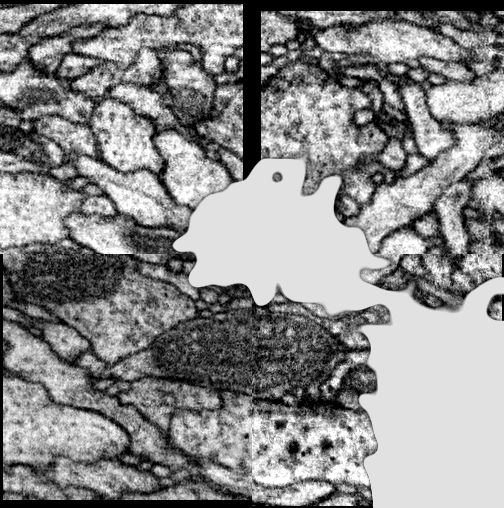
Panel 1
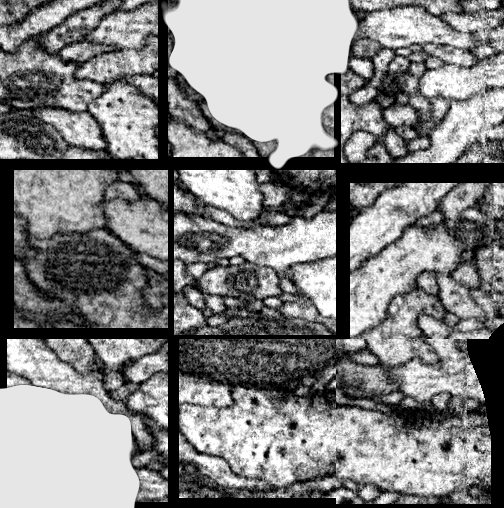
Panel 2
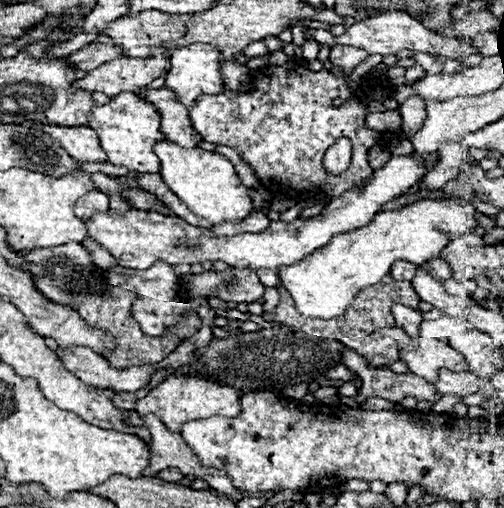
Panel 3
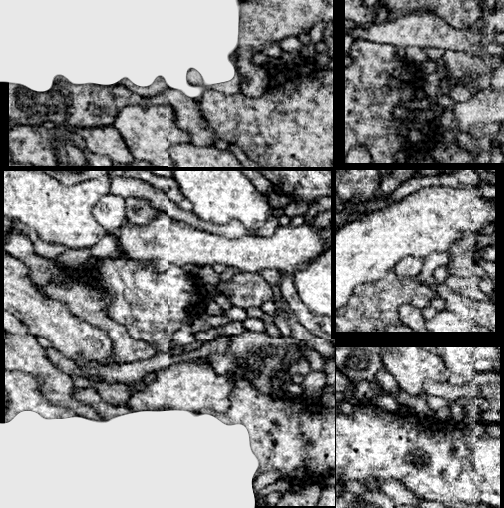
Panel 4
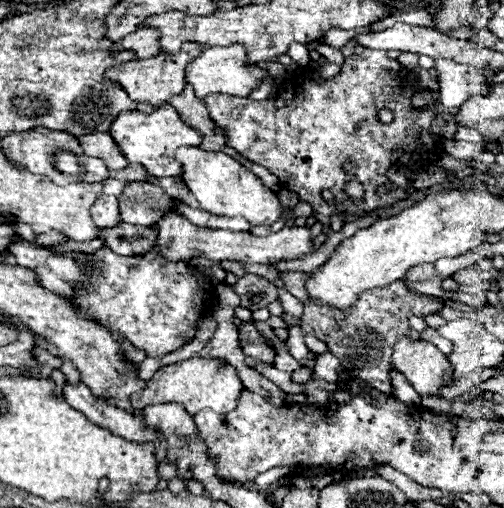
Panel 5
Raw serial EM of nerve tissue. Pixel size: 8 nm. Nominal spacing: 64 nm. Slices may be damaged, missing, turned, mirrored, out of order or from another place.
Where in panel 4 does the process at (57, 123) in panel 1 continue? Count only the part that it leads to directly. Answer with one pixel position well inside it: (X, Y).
(106, 141)

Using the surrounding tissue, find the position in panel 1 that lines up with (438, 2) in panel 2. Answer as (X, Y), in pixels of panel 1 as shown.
(442, 20)

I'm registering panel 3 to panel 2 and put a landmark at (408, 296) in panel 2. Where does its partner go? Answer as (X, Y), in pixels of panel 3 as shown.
(380, 281)

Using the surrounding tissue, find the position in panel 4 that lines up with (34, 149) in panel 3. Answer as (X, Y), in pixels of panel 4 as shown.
(56, 147)

